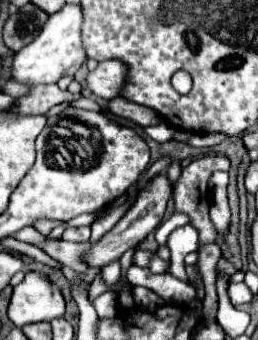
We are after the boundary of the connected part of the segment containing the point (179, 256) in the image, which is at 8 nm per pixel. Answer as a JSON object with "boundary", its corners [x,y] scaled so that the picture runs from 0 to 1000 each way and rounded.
{"boundary":[[[740,659],[702,665],[686,676],[663,682],[655,706],[647,706],[655,729],[663,729],[663,794],[678,800],[678,812],[702,812],[702,824],[725,824],[717,812],[717,753],[733,741],[756,741],[771,724],[771,688],[764,671],[748,671]]]}

